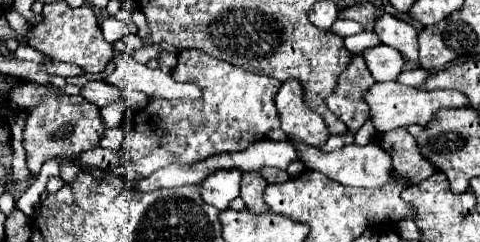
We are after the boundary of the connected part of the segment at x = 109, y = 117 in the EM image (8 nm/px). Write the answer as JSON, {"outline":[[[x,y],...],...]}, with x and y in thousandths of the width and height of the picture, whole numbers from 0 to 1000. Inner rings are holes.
{"outline":[[[242,417],[238,434],[221,434],[208,450],[213,508],[221,525],[246,525],[254,508],[254,417]]]}

